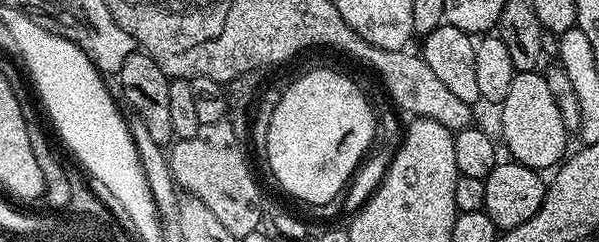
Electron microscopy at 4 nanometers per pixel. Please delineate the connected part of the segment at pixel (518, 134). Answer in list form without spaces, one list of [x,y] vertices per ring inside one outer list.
[[[524,70],[515,73],[508,96],[500,103],[502,110],[502,134],[506,137],[509,157],[522,166],[531,166],[539,172],[549,171],[563,161],[568,131],[564,120],[560,120],[560,108],[548,88],[545,73]]]

